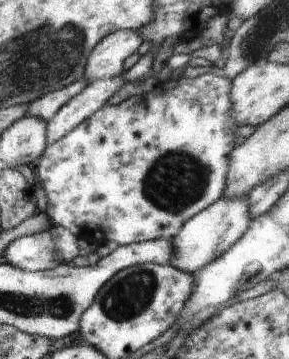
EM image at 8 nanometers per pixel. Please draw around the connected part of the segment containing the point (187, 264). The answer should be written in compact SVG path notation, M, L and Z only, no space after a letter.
M222 196L215 203L191 217L172 238L175 253L171 259L171 266L195 276L195 273L199 273L207 263L215 261L223 251L227 251L231 245L235 245L243 237L251 219L247 196L237 197L237 199L227 199Z

